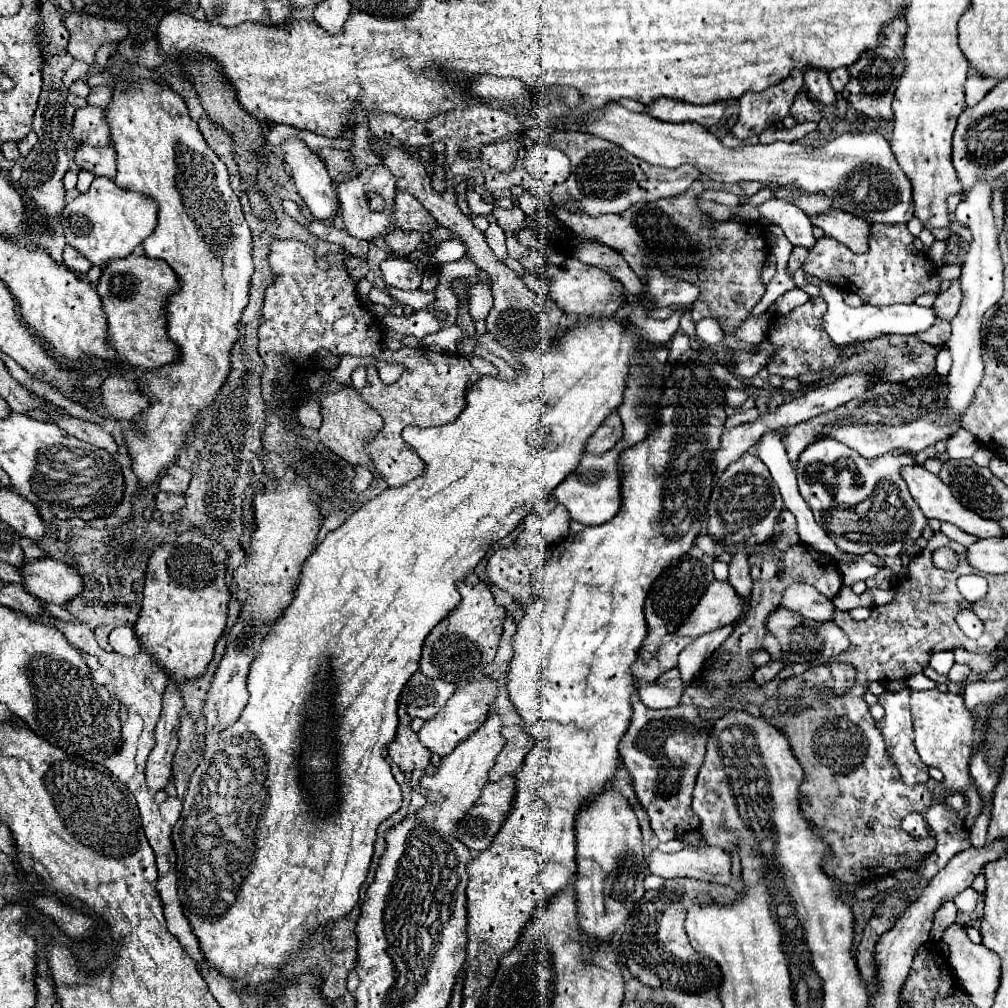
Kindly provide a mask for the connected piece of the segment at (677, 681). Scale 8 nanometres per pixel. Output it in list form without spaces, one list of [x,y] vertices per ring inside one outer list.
[[[677,668],[667,670],[665,674],[661,674],[655,682],[651,682],[649,686],[643,686],[639,690],[639,698],[645,706],[649,708],[673,708],[679,704],[681,696],[683,696],[683,680],[679,676]]]

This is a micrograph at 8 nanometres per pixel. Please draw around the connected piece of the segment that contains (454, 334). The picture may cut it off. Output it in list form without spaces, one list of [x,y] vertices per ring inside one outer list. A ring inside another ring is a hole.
[[[455,324],[451,328],[444,328],[428,335],[422,340],[422,343],[428,350],[435,352],[455,352],[457,350],[457,342],[461,338],[463,338],[463,330]]]

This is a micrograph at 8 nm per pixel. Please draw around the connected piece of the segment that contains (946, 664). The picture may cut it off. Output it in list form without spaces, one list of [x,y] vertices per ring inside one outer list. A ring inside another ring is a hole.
[[[937,652],[937,654],[933,654],[933,658],[931,658],[931,668],[937,672],[937,674],[943,674],[943,676],[947,676],[949,674],[949,670],[951,670],[951,666],[953,666],[953,654],[951,652]]]

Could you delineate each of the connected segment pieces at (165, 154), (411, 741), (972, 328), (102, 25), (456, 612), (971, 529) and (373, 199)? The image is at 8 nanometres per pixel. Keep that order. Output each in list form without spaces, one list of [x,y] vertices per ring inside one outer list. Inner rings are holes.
[[[119,54],[111,56],[111,64],[105,70],[117,78],[113,84],[113,102],[105,108],[105,120],[109,122],[111,142],[117,152],[115,184],[125,190],[143,192],[159,202],[157,228],[143,240],[145,256],[165,260],[181,282],[181,290],[175,292],[167,304],[169,338],[181,348],[181,358],[179,362],[149,372],[145,378],[147,382],[141,386],[149,396],[151,408],[143,412],[143,418],[137,424],[141,424],[147,434],[141,436],[133,428],[123,432],[133,458],[133,472],[139,478],[139,486],[147,488],[167,466],[175,464],[179,450],[191,438],[197,414],[213,402],[217,390],[229,376],[229,354],[237,338],[237,320],[241,318],[241,312],[249,300],[249,284],[253,274],[251,230],[243,218],[239,198],[229,186],[227,166],[203,140],[199,126],[189,116],[183,98],[177,96],[167,84],[159,84],[153,70],[129,64]]]
[[[399,704],[399,728],[393,742],[387,744],[387,754],[401,772],[413,772],[415,768],[427,770],[431,764],[431,752],[421,746],[417,734],[411,730],[411,718],[403,704]]]
[[[975,182],[975,186],[967,192],[967,198],[957,208],[957,222],[963,222],[973,240],[969,244],[969,250],[963,260],[963,274],[961,274],[961,290],[963,300],[957,316],[951,322],[951,338],[947,342],[947,348],[953,354],[953,366],[947,376],[949,382],[949,394],[943,408],[943,414],[937,418],[937,424],[945,424],[949,418],[959,418],[971,404],[975,390],[983,378],[983,360],[981,360],[981,320],[983,314],[995,306],[995,302],[1003,294],[1003,262],[1001,252],[997,246],[997,224],[991,208],[991,182]]]
[[[69,14],[65,18],[69,30],[67,52],[81,62],[93,64],[95,52],[103,44],[121,42],[127,36],[127,26],[121,20],[109,20],[95,14]]]
[[[459,580],[457,590],[461,594],[461,602],[425,638],[419,668],[429,678],[463,684],[479,678],[485,672],[485,666],[495,658],[507,610],[505,606],[495,604],[491,588],[483,582]]]
[[[907,466],[907,468],[901,470],[901,476],[905,478],[913,500],[917,502],[917,506],[923,510],[923,514],[925,514],[927,518],[937,518],[937,520],[941,520],[941,522],[951,522],[951,524],[955,524],[957,528],[961,528],[961,530],[965,530],[967,534],[973,534],[973,536],[977,536],[977,538],[997,538],[997,536],[1003,536],[1003,528],[999,526],[999,522],[981,518],[981,516],[977,516],[975,512],[969,512],[967,508],[963,508],[961,502],[951,494],[949,486],[945,486],[945,484],[939,480],[939,476],[927,472],[923,466]]]
[[[375,164],[361,170],[359,178],[347,180],[337,186],[337,198],[341,204],[341,218],[345,230],[353,238],[373,240],[377,236],[385,236],[389,230],[389,218],[393,212],[393,198],[395,198],[395,178],[385,164]]]

